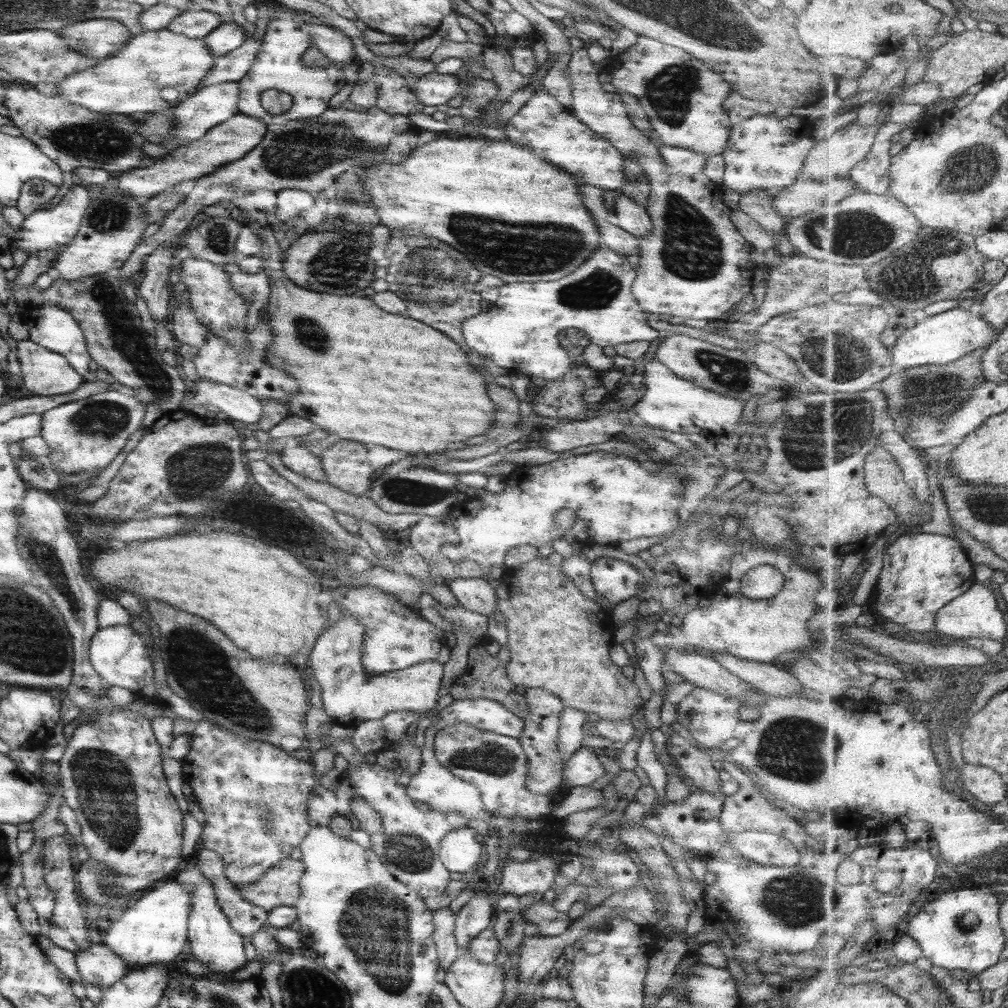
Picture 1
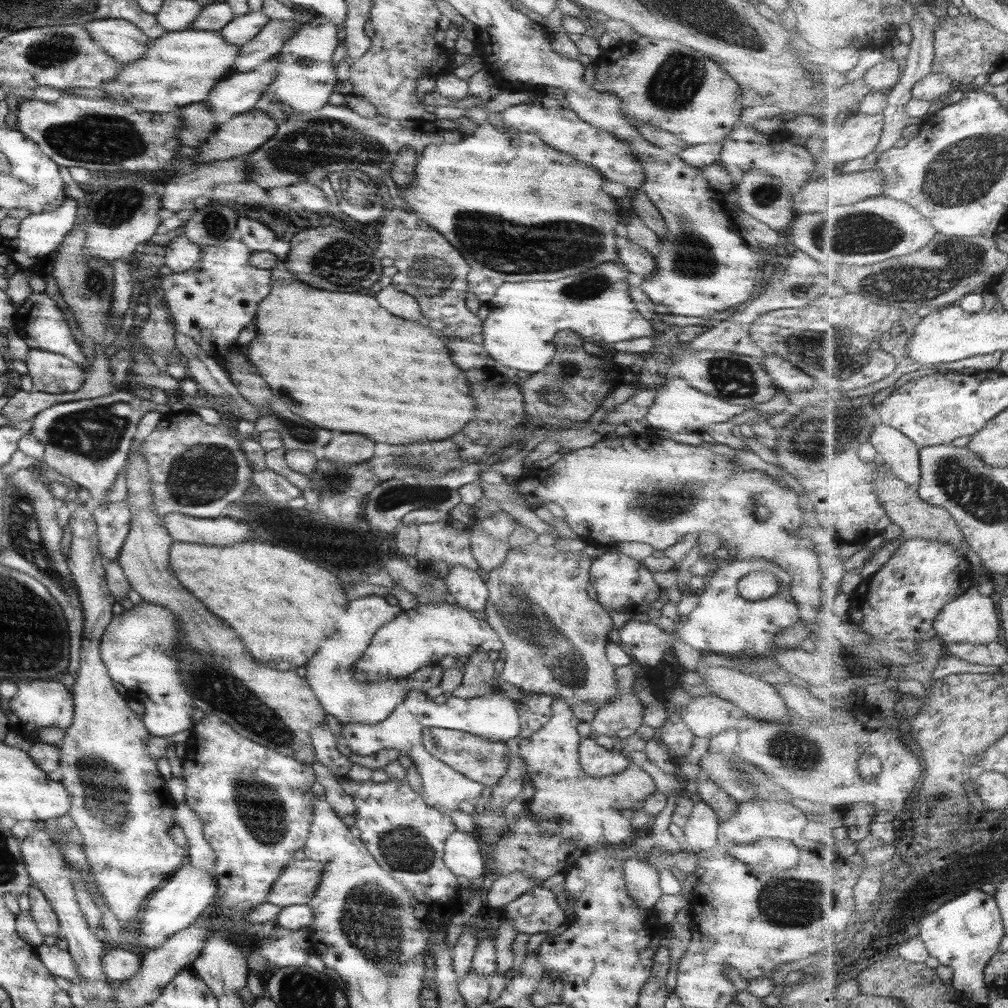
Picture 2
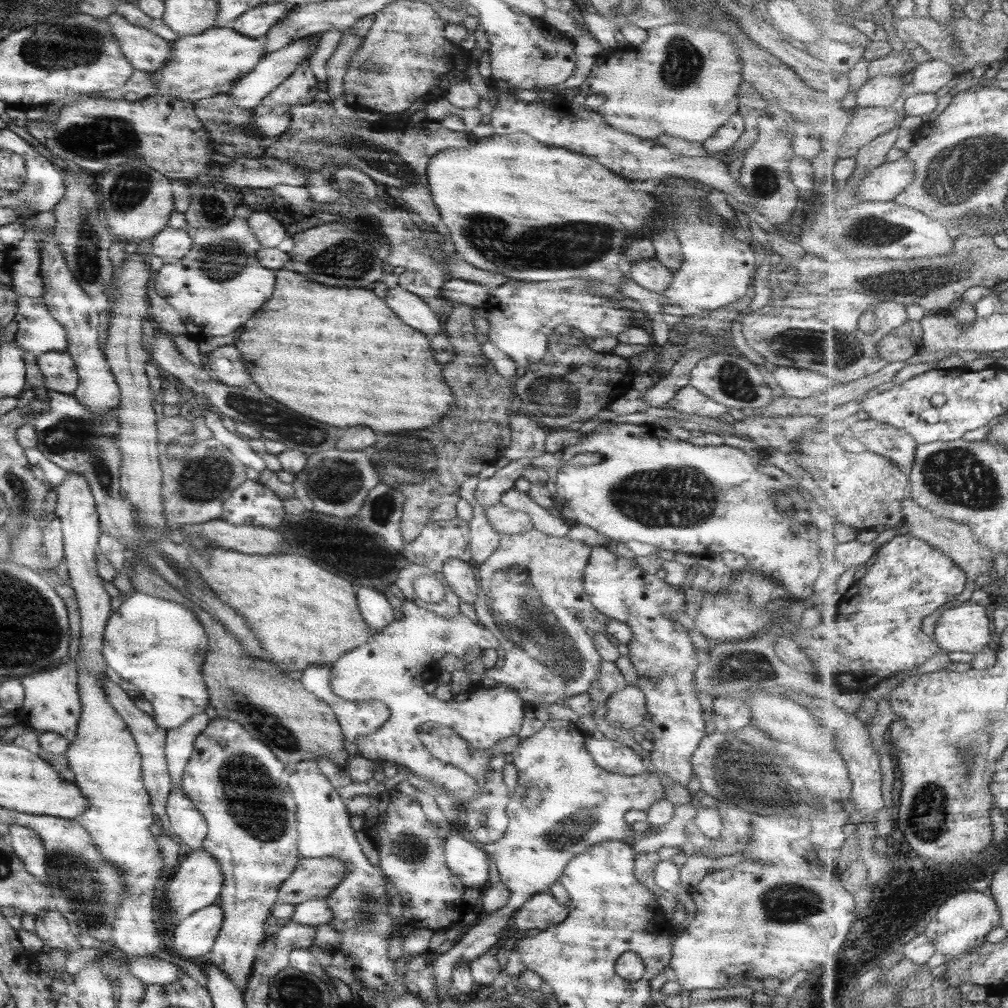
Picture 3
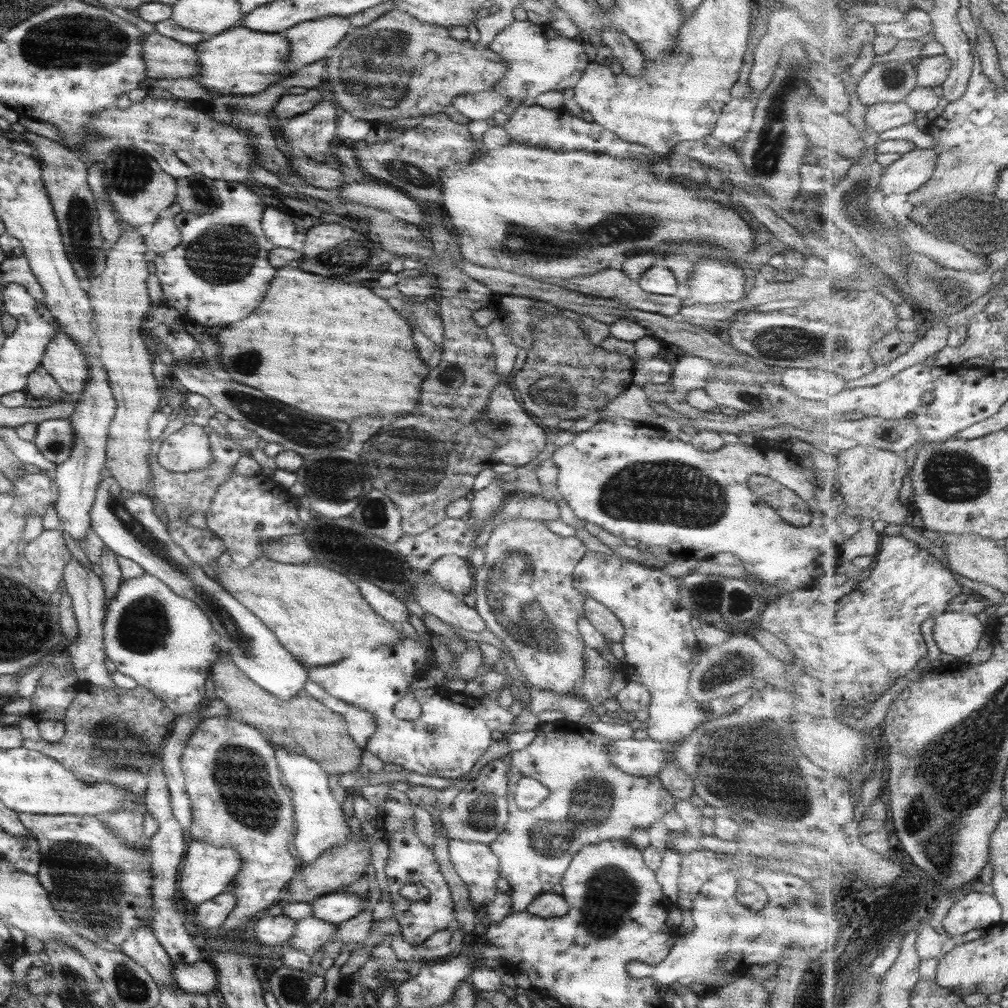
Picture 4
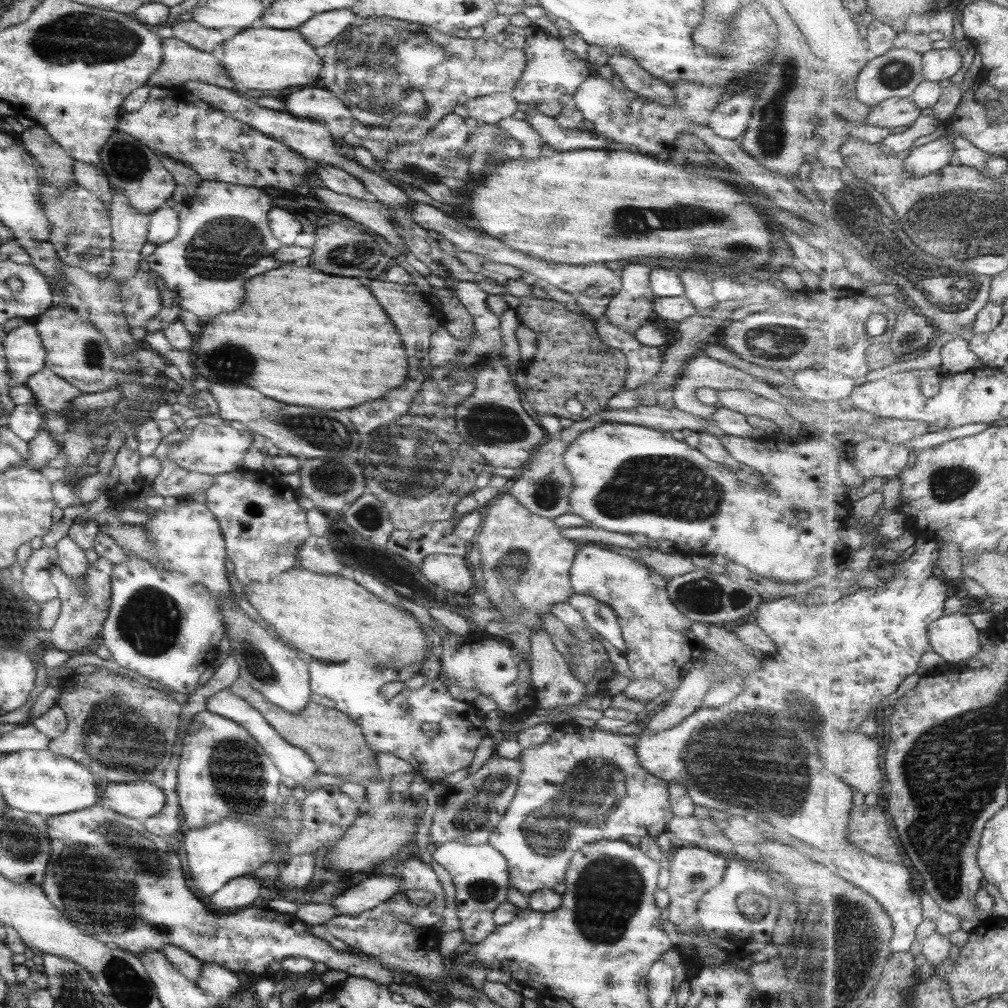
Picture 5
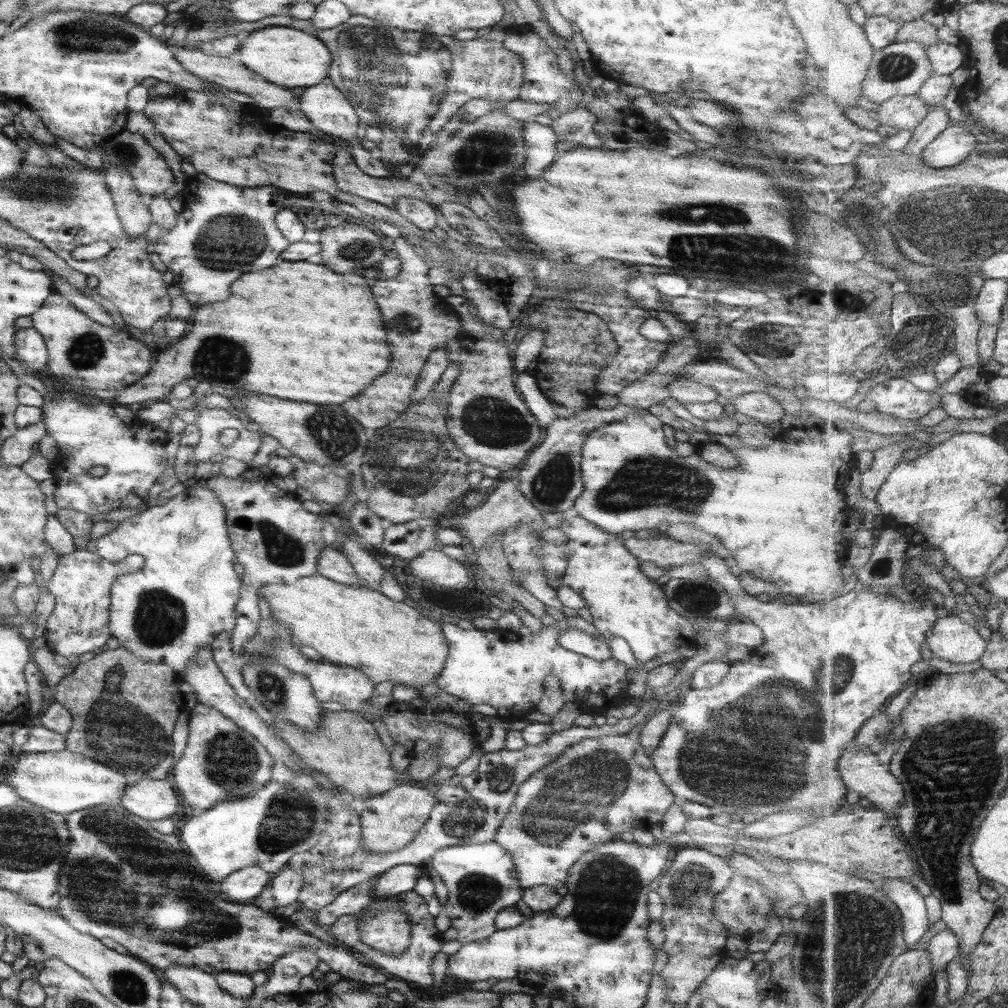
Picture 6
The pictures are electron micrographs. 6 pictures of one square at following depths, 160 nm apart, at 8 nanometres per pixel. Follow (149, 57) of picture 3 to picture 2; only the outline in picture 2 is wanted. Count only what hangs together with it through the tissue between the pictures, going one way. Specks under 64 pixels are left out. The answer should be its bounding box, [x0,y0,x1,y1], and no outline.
[82,18,149,65]

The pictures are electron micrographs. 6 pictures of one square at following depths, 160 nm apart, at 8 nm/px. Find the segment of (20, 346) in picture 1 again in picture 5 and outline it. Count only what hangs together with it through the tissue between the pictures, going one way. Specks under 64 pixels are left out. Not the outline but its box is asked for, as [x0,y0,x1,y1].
[32,304,167,394]

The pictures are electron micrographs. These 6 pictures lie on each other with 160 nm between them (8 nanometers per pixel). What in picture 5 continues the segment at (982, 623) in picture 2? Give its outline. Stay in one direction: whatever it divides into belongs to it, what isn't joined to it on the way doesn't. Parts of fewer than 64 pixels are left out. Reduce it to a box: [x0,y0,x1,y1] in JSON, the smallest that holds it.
[929,611,981,663]

